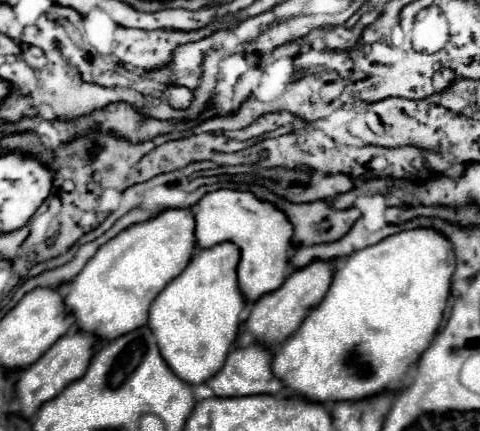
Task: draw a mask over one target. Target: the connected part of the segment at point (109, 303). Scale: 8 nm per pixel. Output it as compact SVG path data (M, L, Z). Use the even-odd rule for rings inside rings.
M168 208L146 222L132 224L130 228L122 230L118 236L108 240L94 254L94 258L86 264L84 270L72 281L64 283L58 288L60 294L64 296L68 310L76 316L78 328L82 328L86 332L94 332L96 336L100 336L104 340L104 338L122 336L126 332L132 332L134 328L144 326L148 320L148 308L150 308L154 296L158 296L158 292L162 292L162 288L170 280L174 280L174 276L178 276L190 262L192 252L196 250L194 232L196 232L196 220L194 220L194 214L190 208Z

